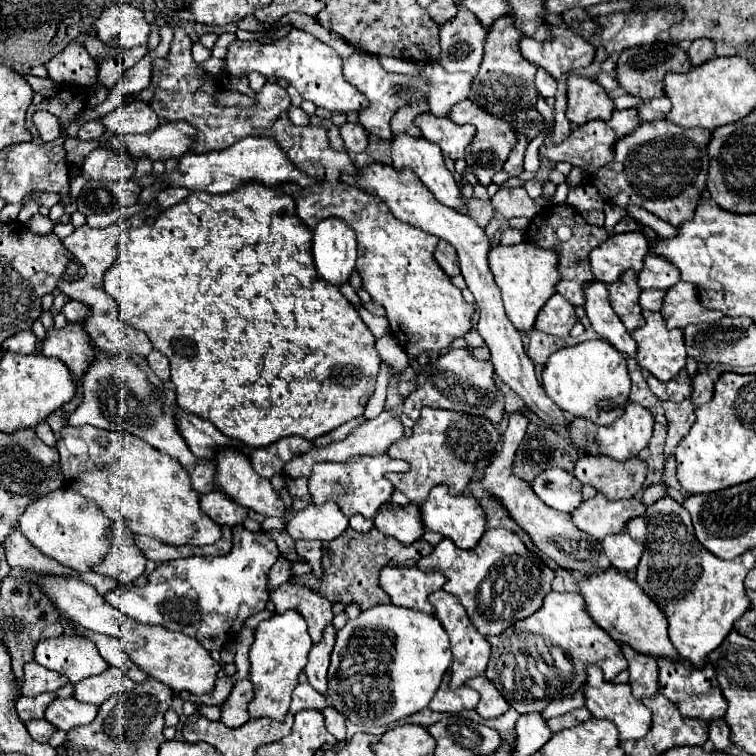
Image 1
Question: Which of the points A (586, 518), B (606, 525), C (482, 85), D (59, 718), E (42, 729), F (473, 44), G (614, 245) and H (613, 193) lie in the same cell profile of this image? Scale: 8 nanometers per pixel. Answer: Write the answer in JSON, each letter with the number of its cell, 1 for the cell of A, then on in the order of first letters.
{"A":1,"B":1,"C":2,"D":3,"E":4,"F":5,"G":6,"H":7}

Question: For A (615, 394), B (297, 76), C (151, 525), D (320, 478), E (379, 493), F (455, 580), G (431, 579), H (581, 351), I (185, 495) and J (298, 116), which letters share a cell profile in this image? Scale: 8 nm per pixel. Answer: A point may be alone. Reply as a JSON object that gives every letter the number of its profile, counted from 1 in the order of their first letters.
{"A":1,"B":2,"C":3,"D":4,"E":4,"F":5,"G":6,"H":1,"I":3,"J":7}

